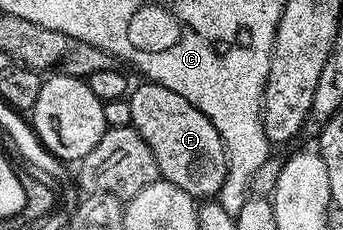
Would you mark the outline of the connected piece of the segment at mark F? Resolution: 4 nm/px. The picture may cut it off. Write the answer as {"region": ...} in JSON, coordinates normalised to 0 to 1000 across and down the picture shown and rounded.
{"region":[[[420,361],[379,391],[376,443],[385,474],[379,557],[397,561],[434,639],[434,657],[452,696],[452,730],[461,765],[478,787],[513,804],[528,830],[539,830],[566,865],[636,861],[644,813],[662,787],[668,713],[662,700],[662,648],[650,635],[644,587],[633,552],[551,430],[528,430],[516,396],[493,396],[493,378]]]}

